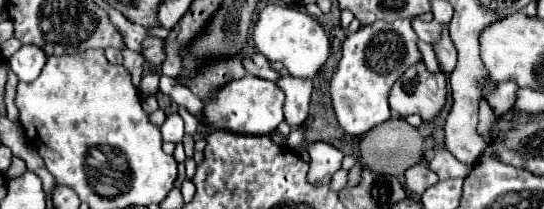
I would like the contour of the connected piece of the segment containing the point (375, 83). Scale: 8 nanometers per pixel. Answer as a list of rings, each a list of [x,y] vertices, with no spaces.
[[[396,20],[392,24],[374,22],[372,26],[364,26],[358,32],[348,34],[342,46],[342,58],[330,80],[332,106],[338,124],[346,134],[362,136],[376,124],[390,120],[388,92],[392,84],[404,74],[408,66],[422,60],[416,40],[418,38],[410,26],[410,20]]]

